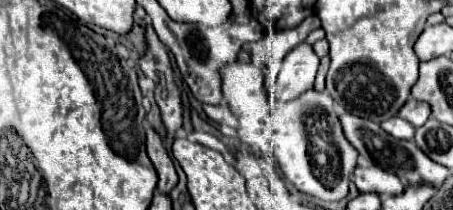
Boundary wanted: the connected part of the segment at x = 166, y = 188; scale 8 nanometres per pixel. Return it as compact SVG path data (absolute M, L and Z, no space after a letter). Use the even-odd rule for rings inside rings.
M147 130L147 154L157 170L157 176L159 176L159 184L157 184L157 190L161 194L169 194L179 178L177 178L177 172L175 172L175 166L173 166L173 160L169 158L165 146L163 146L163 140L159 138L159 134L155 130Z

